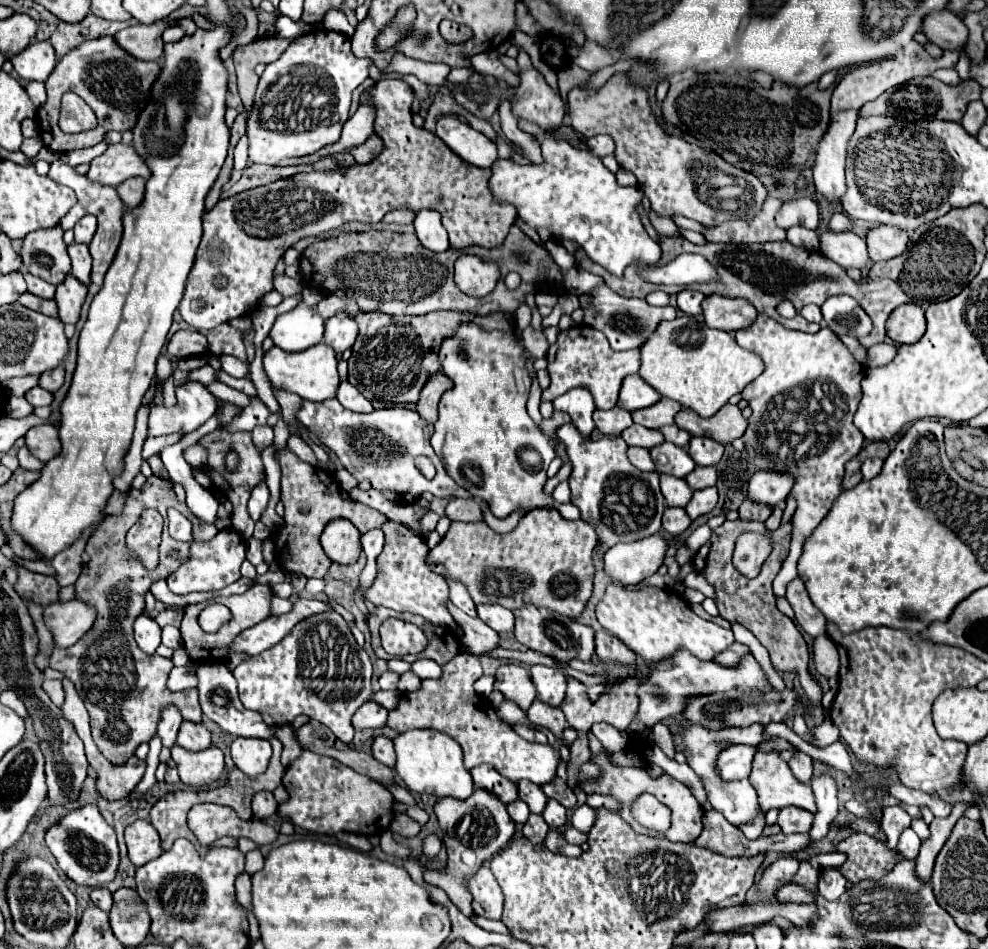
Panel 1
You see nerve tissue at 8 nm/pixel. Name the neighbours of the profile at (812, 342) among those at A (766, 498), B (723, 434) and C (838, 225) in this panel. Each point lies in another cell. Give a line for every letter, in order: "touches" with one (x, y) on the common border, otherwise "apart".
A: touches (778, 472)
B: touches (747, 427)
C: apart

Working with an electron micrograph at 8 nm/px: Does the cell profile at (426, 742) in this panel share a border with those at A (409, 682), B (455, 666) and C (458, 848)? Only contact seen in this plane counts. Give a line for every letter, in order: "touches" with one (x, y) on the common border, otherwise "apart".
A: apart
B: touches (447, 735)
C: touches (457, 798)

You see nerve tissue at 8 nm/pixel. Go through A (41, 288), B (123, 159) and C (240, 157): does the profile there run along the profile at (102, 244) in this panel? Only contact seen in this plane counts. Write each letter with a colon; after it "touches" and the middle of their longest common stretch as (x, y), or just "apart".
A: apart
B: touches (97, 182)
C: apart

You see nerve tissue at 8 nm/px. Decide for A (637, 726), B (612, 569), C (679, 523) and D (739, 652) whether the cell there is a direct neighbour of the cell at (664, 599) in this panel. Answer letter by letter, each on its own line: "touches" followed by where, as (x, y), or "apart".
A: touches (677, 652)
B: touches (619, 582)
C: apart
D: touches (722, 651)

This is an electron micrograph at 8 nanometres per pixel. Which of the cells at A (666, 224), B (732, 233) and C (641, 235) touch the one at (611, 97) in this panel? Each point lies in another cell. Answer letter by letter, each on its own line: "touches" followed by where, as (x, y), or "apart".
A: touches (661, 215)
B: touches (740, 218)
C: touches (641, 189)

